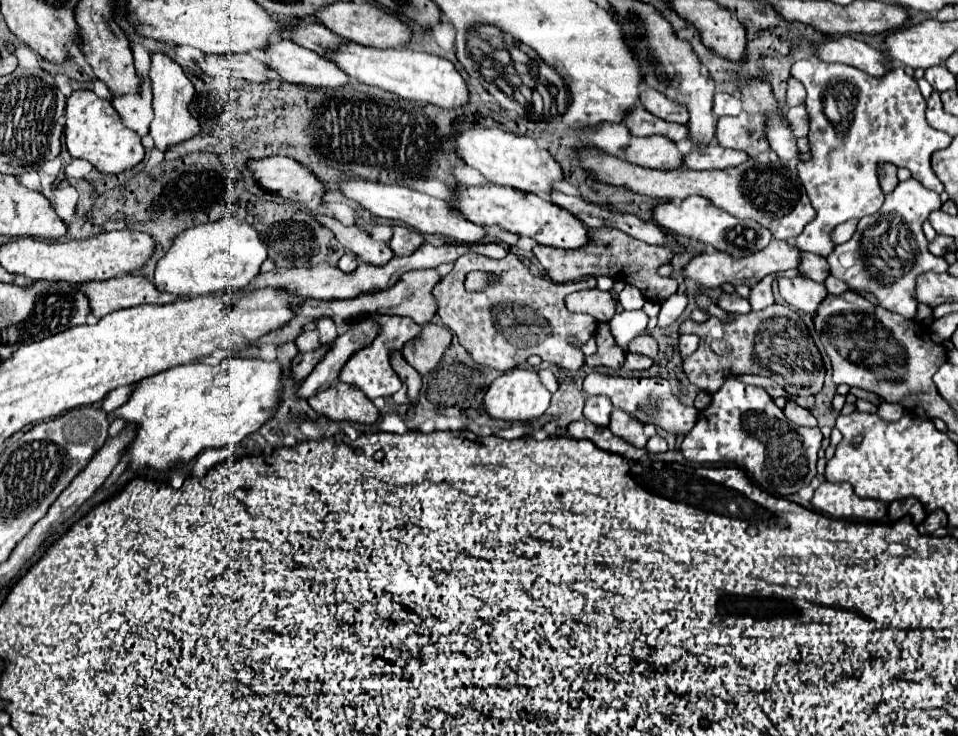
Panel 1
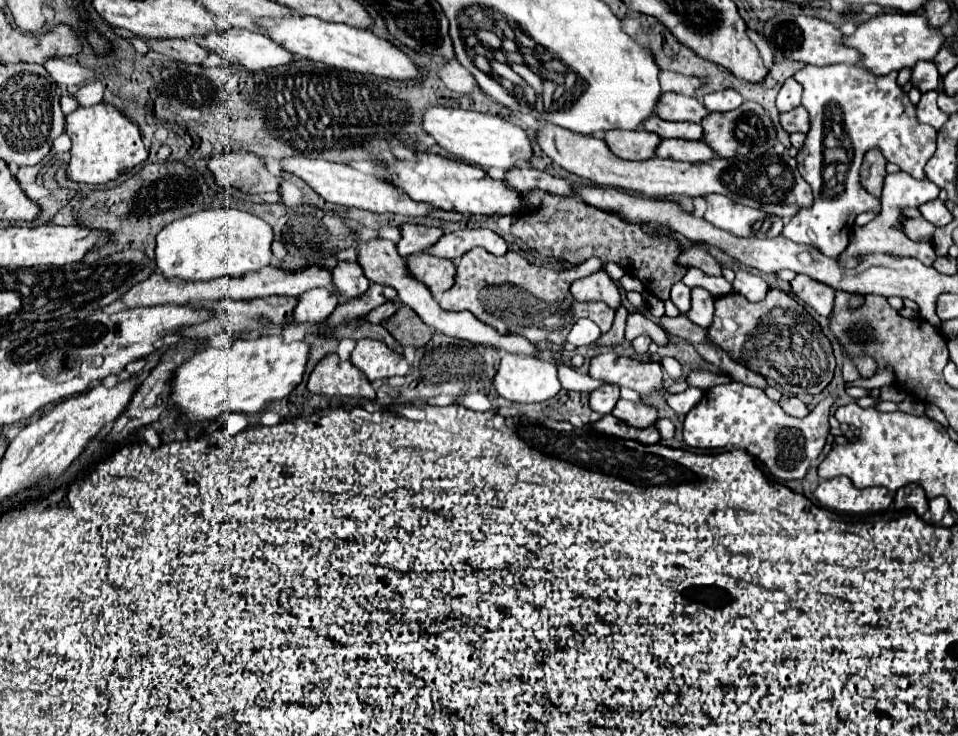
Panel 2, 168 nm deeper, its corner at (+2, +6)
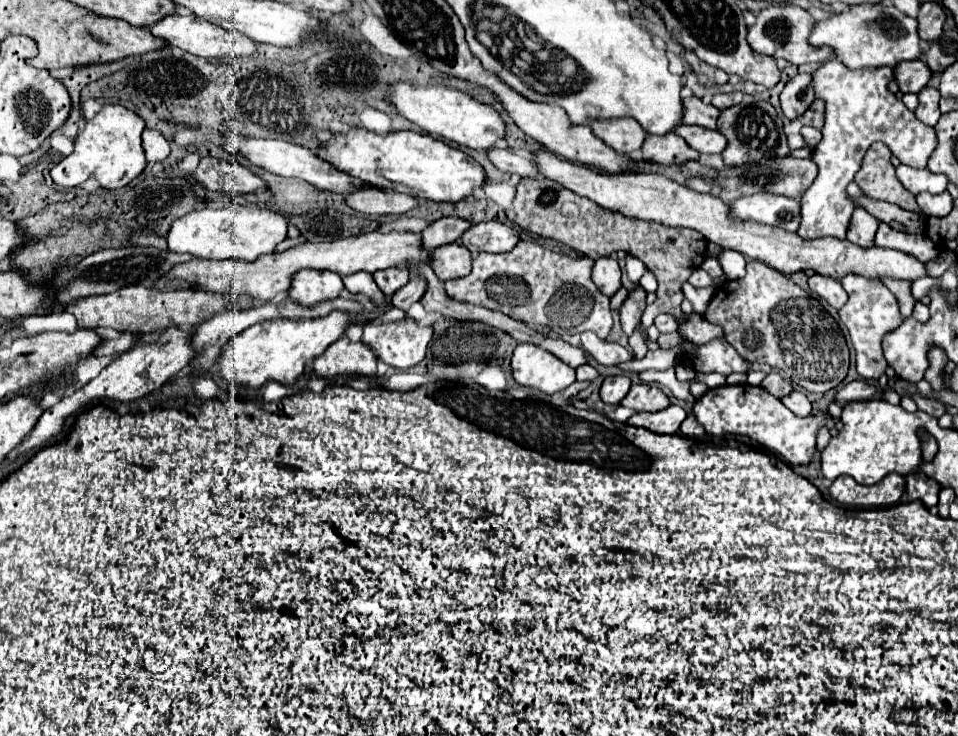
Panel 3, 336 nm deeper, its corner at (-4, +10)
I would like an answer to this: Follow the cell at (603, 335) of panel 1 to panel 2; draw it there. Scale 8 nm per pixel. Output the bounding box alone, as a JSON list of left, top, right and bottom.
[596,305,628,345]

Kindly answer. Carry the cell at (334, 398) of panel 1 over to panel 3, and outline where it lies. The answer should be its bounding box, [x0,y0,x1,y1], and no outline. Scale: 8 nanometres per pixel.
[314,337,376,379]

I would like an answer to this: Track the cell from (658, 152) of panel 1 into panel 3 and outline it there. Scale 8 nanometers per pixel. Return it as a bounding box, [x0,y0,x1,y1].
[590,119,646,155]

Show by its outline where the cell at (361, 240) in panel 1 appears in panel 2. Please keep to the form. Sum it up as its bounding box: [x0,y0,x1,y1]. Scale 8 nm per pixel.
[358,239,540,355]

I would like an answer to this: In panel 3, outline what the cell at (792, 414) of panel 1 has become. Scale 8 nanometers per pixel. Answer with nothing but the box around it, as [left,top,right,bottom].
[782,391,812,417]

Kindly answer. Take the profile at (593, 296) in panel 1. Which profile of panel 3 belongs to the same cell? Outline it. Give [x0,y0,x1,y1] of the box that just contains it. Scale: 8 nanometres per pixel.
[592,257,622,297]

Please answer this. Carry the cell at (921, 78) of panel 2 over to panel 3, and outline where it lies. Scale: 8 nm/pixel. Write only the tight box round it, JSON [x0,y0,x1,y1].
[896,59,932,93]

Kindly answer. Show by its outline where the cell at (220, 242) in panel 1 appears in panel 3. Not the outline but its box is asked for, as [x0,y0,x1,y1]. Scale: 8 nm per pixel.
[168,205,286,261]

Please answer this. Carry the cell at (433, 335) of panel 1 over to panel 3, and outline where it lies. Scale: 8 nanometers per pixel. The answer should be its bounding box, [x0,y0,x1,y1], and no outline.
[342,271,388,307]

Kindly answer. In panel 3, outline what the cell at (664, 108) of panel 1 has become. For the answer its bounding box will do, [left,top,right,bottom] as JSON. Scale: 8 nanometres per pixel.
[682,95,720,129]

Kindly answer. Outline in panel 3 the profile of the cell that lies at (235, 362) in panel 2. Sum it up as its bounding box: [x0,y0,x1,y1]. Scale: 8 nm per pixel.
[218,311,350,389]

